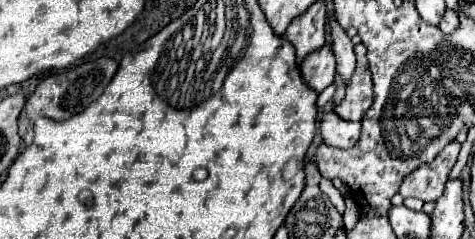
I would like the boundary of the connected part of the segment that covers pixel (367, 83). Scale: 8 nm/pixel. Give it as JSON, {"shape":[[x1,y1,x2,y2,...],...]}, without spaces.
{"shape":[[363,44,355,46,355,56,357,56,355,74,351,76,351,82,347,84,347,94,345,94,343,102,339,106,335,106,335,114,345,120,363,120,365,112,369,110,369,106,373,102,371,72,367,66,367,56,365,56]]}

